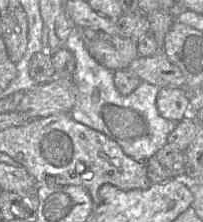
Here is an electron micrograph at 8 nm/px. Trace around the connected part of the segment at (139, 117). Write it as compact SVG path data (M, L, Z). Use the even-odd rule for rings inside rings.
M73 27L65 47L75 58L72 80L77 89L77 99L70 111L72 118L107 135L120 145L126 155L136 161L145 162L155 155L167 143L168 135L178 123L159 114L156 99L160 87L141 81L129 95L120 94L114 84L114 72L99 64L89 54L80 28Z

